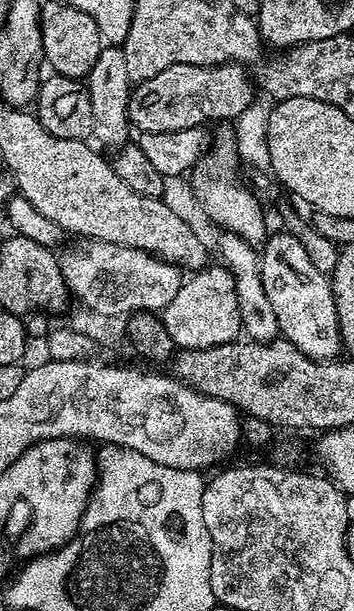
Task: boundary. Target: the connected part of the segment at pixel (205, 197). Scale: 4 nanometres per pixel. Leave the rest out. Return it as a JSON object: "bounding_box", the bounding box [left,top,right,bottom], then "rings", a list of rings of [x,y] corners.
{"bounding_box":[195,127,268,247],"rings":[[[227,127],[219,134],[214,134],[209,145],[209,152],[195,166],[195,197],[203,208],[203,213],[219,229],[228,229],[230,233],[236,233],[239,238],[248,245],[255,247],[268,236],[267,221],[263,218],[263,211],[259,207],[259,201],[243,189],[239,177],[235,174],[235,168],[241,165],[239,153],[235,147],[235,138],[232,130]]]}

